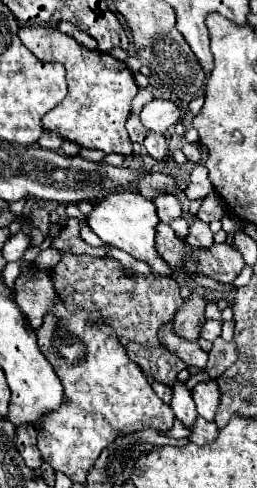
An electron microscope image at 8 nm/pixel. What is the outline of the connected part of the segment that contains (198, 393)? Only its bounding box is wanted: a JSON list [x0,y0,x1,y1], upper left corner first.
[192,381,220,421]

